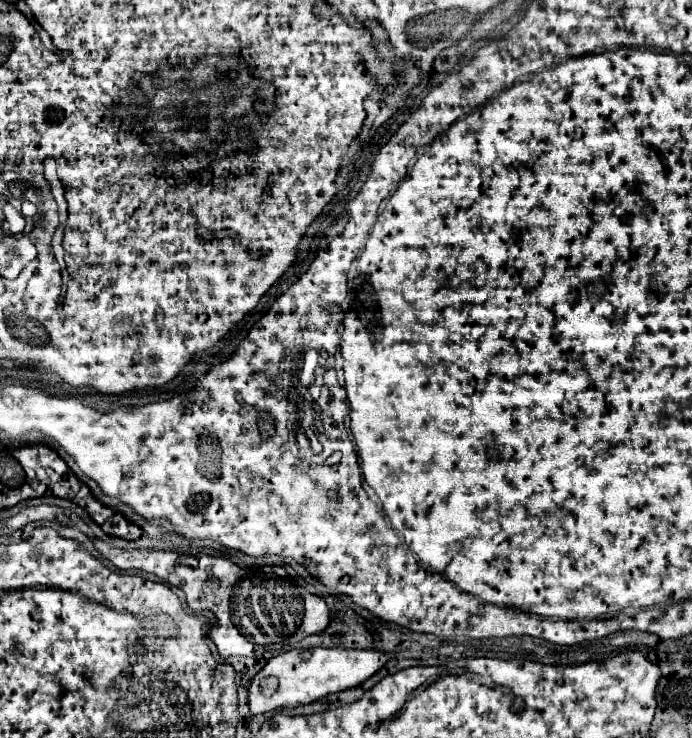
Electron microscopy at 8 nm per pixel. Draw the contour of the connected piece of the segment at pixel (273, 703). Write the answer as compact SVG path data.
M314 647L292 649L288 653L272 657L266 667L252 679L248 691L248 705L252 715L268 713L282 707L298 707L312 703L330 693L340 693L364 683L376 671L380 671L392 653L376 649L344 649L344 647Z

